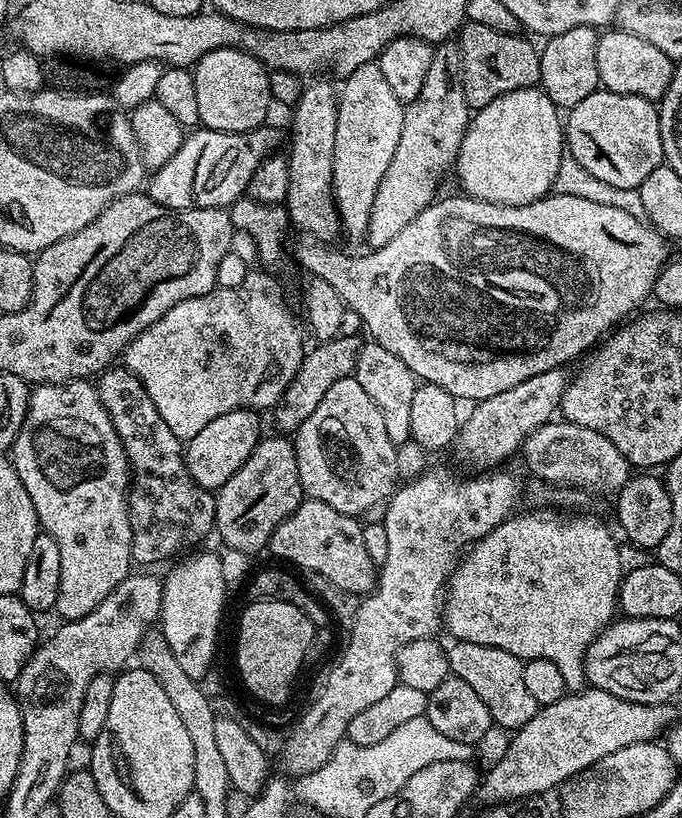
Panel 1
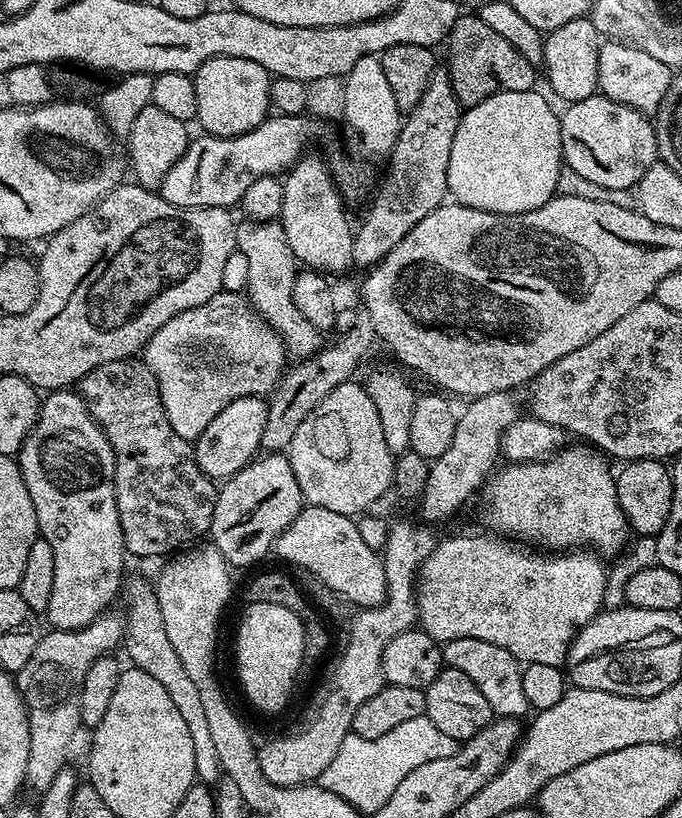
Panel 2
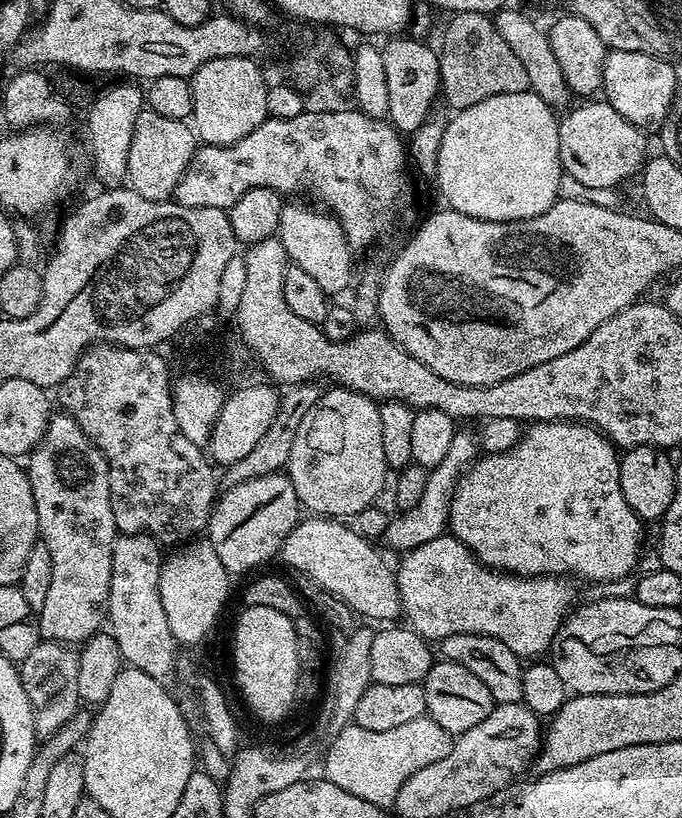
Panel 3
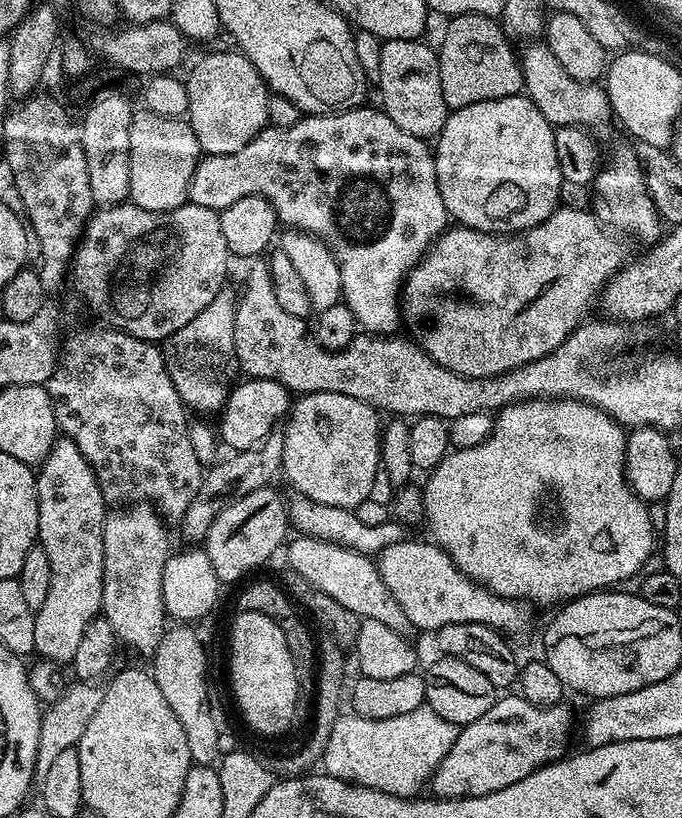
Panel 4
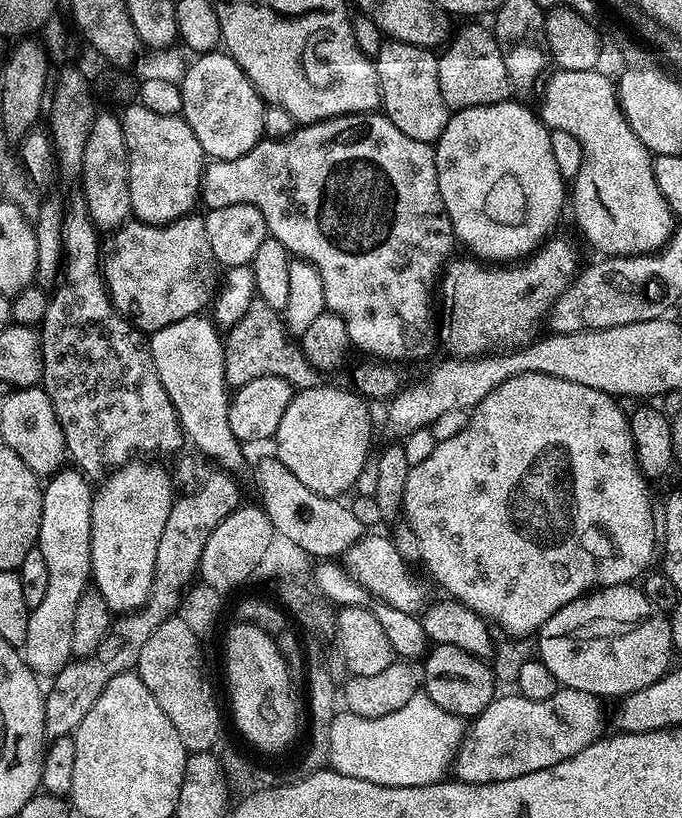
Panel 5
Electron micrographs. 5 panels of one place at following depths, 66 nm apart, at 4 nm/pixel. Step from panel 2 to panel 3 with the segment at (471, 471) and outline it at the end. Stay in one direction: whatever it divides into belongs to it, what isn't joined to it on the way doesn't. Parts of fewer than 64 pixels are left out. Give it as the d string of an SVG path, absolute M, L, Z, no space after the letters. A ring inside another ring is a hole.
M457 430L454 434L454 442L450 442L450 450L446 458L437 468L431 469L426 482L426 490L422 490L422 498L418 506L410 506L397 511L391 517L382 537L382 544L385 549L393 548L396 554L409 552L412 548L422 546L426 542L434 542L434 538L445 535L448 528L448 511L452 505L452 496L456 492L456 485L460 477L476 463L478 459L478 436L475 431L464 432Z

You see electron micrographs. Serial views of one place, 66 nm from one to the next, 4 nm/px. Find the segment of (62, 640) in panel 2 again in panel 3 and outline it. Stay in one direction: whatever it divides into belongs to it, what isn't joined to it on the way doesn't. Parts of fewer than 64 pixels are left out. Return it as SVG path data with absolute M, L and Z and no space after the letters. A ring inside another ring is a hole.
M41 639L30 658L19 661L22 686L30 698L37 737L47 738L75 716L82 701L78 694L78 652L75 647Z

